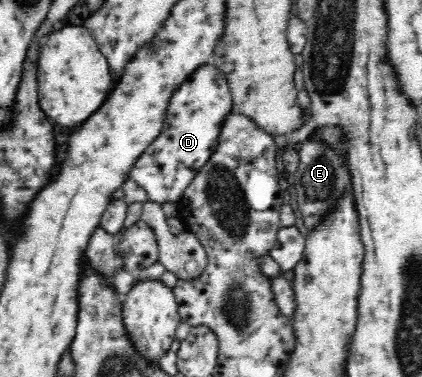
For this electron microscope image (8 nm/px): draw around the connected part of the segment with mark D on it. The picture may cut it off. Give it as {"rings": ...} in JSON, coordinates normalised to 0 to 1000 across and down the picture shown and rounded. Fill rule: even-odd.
{"rings":[[[500,164],[462,180],[400,255],[379,350],[318,424],[303,472],[346,504],[351,533],[422,541],[464,459],[512,398],[524,324],[552,294],[552,265],[536,199]]]}

